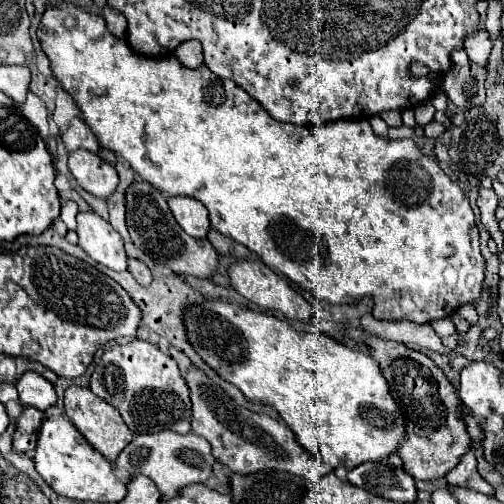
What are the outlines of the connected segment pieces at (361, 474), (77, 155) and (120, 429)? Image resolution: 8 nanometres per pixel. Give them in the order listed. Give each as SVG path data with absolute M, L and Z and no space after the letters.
M387 460L365 462L349 470L347 480L353 486L365 488L367 492L393 500L393 502L415 502L417 488L411 474L401 468L391 466Z
M89 150L69 152L69 170L89 194L103 200L107 200L119 184L117 170Z
M69 386L65 390L65 412L69 416L69 420L75 424L75 428L87 438L87 442L99 450L105 458L109 458L109 462L115 462L119 452L131 442L133 434L129 432L129 428L125 426L121 414L111 408L111 404L107 404L105 400L101 400L99 396L95 396L89 388L79 388L79 386Z

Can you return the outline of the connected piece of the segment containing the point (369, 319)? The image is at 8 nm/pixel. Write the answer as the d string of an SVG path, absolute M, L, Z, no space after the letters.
M365 314L363 318L359 318L359 326L369 334L375 334L387 340L395 340L403 344L419 344L429 350L447 352L450 361L455 358L455 352L449 352L443 348L439 336L429 324L415 324L411 320L379 320L373 314Z

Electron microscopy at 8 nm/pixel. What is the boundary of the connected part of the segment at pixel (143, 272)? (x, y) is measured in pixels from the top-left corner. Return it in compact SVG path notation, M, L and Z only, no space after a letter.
M127 258L129 264L129 272L133 274L133 278L141 284L141 286L149 286L151 284L151 270L147 268L145 262L137 260L137 258Z

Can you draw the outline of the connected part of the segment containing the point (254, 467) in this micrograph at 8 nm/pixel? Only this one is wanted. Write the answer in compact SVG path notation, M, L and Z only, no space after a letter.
M191 364L185 382L191 392L191 432L203 436L211 444L211 454L235 474L259 474L265 470L289 472L316 484L325 476L325 466L311 452L299 446L295 434L281 420L237 406L213 380L209 380L195 364Z

